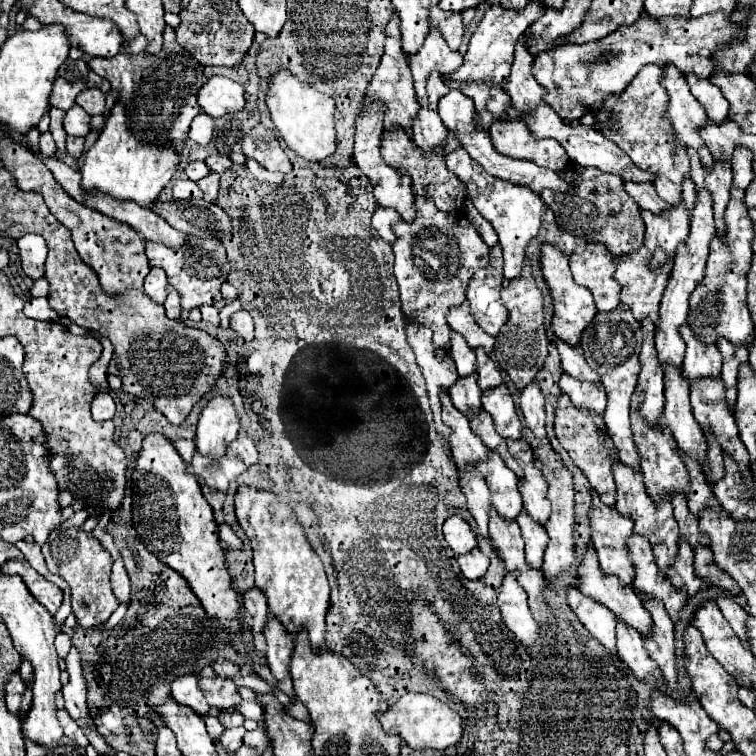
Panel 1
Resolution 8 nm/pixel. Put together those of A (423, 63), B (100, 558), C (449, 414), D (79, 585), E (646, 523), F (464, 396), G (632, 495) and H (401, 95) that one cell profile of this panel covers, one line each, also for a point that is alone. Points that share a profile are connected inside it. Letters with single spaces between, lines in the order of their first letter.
A
B D
C
E G
F
H

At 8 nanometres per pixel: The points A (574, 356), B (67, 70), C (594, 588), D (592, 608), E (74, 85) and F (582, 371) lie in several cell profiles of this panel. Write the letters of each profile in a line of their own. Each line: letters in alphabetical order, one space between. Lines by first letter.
A F
B E
C
D

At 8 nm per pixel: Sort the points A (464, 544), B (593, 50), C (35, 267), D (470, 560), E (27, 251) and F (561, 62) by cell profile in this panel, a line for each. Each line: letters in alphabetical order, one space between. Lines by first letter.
A
B F
C E
D

